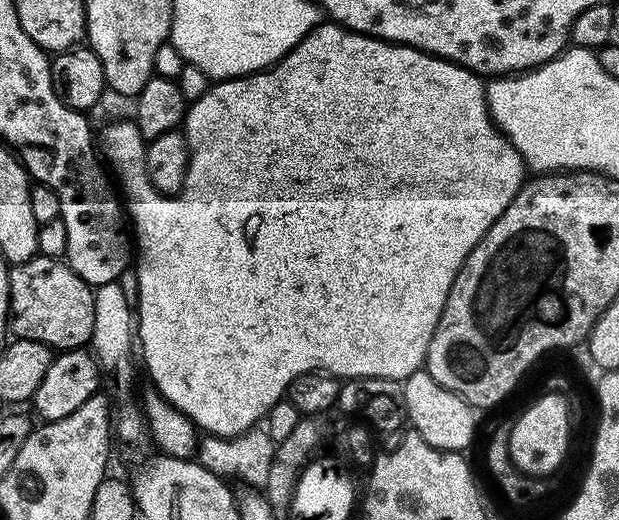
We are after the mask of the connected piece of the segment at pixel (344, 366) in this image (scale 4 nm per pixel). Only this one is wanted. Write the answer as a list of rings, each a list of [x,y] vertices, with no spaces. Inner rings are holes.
[[[331,21],[321,22],[308,36],[293,49],[284,59],[274,67],[266,71],[257,71],[255,75],[245,75],[243,79],[225,79],[216,81],[209,86],[208,91],[202,97],[191,100],[186,111],[186,118],[182,124],[183,130],[188,137],[188,175],[184,179],[184,190],[178,195],[163,196],[154,189],[154,185],[148,176],[148,170],[142,158],[142,140],[139,134],[134,133],[131,122],[120,119],[117,123],[108,123],[98,131],[98,151],[106,160],[109,168],[116,167],[116,175],[120,178],[119,190],[124,190],[123,198],[126,200],[127,210],[130,212],[130,227],[134,232],[134,251],[138,256],[136,267],[136,295],[140,298],[138,303],[138,351],[144,354],[144,367],[152,378],[151,385],[154,391],[162,396],[170,406],[184,414],[201,432],[209,436],[220,436],[224,439],[232,439],[246,431],[252,430],[267,416],[268,410],[277,401],[285,398],[290,381],[302,373],[311,371],[324,371],[327,375],[334,375],[341,381],[349,379],[361,379],[362,377],[386,377],[387,379],[399,379],[401,381],[413,375],[415,371],[425,366],[428,350],[430,349],[430,337],[434,337],[434,329],[438,329],[438,321],[442,317],[442,309],[446,305],[446,297],[450,297],[450,289],[454,285],[454,277],[462,269],[466,257],[482,241],[482,237],[506,213],[510,201],[519,193],[526,182],[526,164],[523,157],[514,149],[514,145],[500,131],[492,121],[492,115],[488,111],[488,96],[486,83],[481,76],[476,75],[470,69],[459,67],[445,59],[439,59],[425,51],[419,51],[413,47],[404,47],[400,43],[388,43],[384,39],[371,39],[357,31],[350,31]]]

